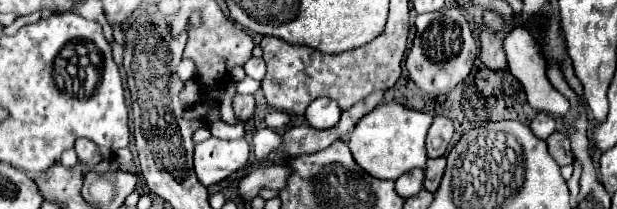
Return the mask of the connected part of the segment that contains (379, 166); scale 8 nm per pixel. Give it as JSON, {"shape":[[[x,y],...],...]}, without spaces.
{"shape":[[[386,102],[376,106],[372,112],[368,112],[354,126],[348,146],[358,166],[362,166],[362,170],[366,170],[370,176],[382,178],[382,180],[396,180],[404,172],[410,172],[412,168],[426,166],[428,158],[426,158],[424,138],[430,126],[432,126],[430,114],[406,108],[396,102]]]}

